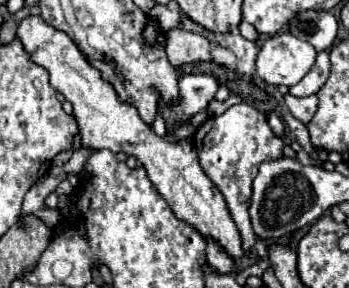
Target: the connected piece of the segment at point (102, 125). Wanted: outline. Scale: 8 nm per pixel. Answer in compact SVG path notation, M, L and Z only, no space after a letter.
M27 16L19 22L17 28L17 38L23 42L25 50L31 54L33 62L47 68L51 74L51 86L59 90L71 104L73 104L73 116L77 118L79 124L79 134L81 134L81 146L73 152L71 160L65 166L53 166L47 176L43 176L25 196L23 200L23 216L35 214L39 216L49 228L55 228L59 224L59 212L57 210L47 210L43 200L47 194L51 194L61 180L65 180L69 174L79 174L81 168L85 166L87 158L91 152L97 150L111 150L111 152L125 152L141 160L145 166L151 182L157 186L159 194L167 200L171 210L181 218L183 222L191 224L197 232L203 236L211 236L217 240L225 252L231 258L241 258L243 248L241 248L241 236L239 230L229 216L227 204L223 200L223 194L213 186L213 182L205 176L205 172L199 168L197 152L191 140L179 140L173 142L159 138L153 128L141 120L139 112L135 106L119 100L115 88L103 80L101 72L95 70L89 60L83 56L83 52L77 48L77 44L61 30L55 30L51 24L47 24L41 16Z

